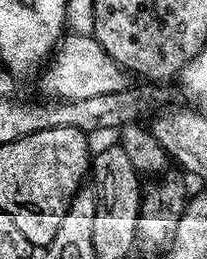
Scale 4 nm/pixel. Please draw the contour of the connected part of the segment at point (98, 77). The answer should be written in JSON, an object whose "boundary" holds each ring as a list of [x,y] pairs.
{"boundary":[[[63,35],[49,64],[50,69],[42,76],[42,84],[46,88],[51,88],[58,95],[55,97],[59,101],[97,98],[100,94],[125,92],[132,84],[131,77],[128,75],[126,69],[121,68],[106,53],[104,46],[100,46],[100,42],[94,35]]]}

